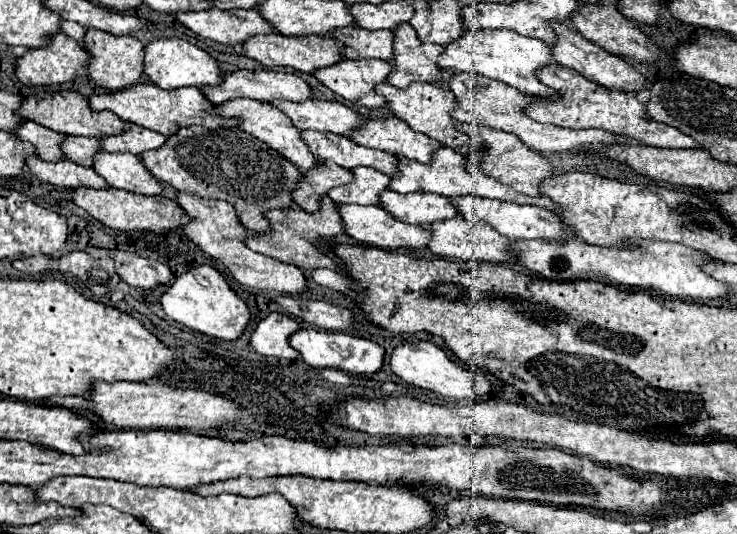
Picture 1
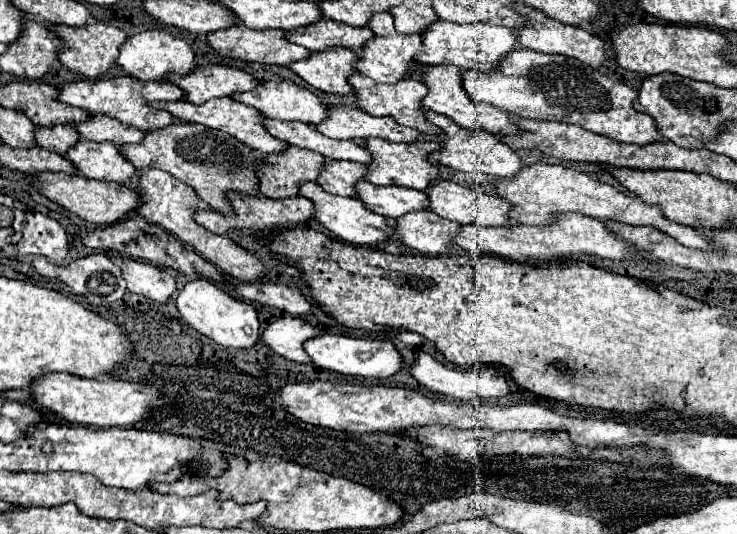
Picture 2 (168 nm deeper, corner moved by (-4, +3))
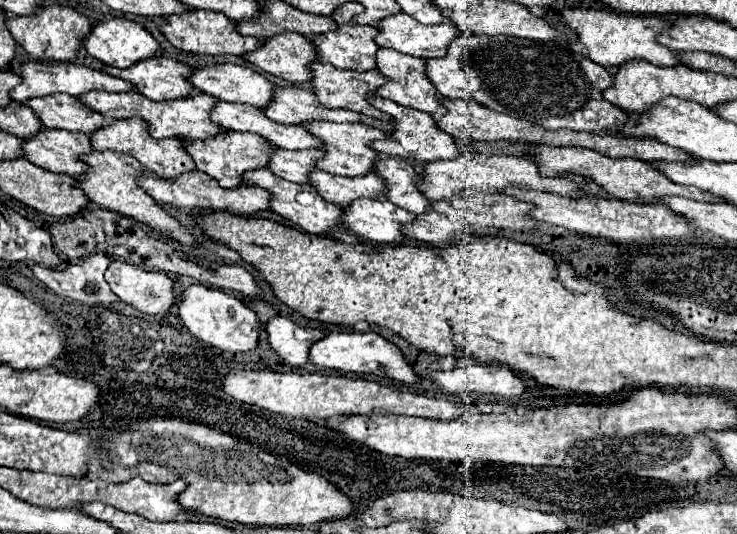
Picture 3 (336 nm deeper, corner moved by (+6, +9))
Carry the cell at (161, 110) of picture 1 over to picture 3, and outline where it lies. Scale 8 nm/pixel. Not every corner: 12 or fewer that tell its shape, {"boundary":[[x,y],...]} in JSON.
{"boundary":[[24,63],[10,97],[136,91],[124,79],[76,63]]}

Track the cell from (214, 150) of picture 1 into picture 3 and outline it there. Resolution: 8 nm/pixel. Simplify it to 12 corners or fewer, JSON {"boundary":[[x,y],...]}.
{"boundary":[[120,119],[92,137],[96,151],[136,157],[160,179],[194,171],[186,141],[152,139],[144,119]]}

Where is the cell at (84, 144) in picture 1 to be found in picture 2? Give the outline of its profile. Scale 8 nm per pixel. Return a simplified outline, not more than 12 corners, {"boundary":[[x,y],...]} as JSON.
{"boundary":[[46,125],[34,131],[44,149],[64,155],[78,141],[70,125]]}

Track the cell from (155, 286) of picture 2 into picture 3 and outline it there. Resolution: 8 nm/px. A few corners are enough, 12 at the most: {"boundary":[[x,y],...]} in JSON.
{"boundary":[[112,261],[106,281],[148,315],[166,313],[174,283],[166,273]]}

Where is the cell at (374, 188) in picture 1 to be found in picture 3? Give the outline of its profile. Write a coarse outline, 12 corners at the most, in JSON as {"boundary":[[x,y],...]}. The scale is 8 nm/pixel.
{"boundary":[[278,149],[268,169],[292,183],[310,185],[322,149]]}

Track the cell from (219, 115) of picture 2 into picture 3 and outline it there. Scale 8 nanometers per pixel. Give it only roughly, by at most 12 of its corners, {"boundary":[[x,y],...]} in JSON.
{"boundary":[[90,91],[106,117],[140,117],[156,139],[228,133],[210,121],[220,99],[198,93],[152,101],[136,91]]}

